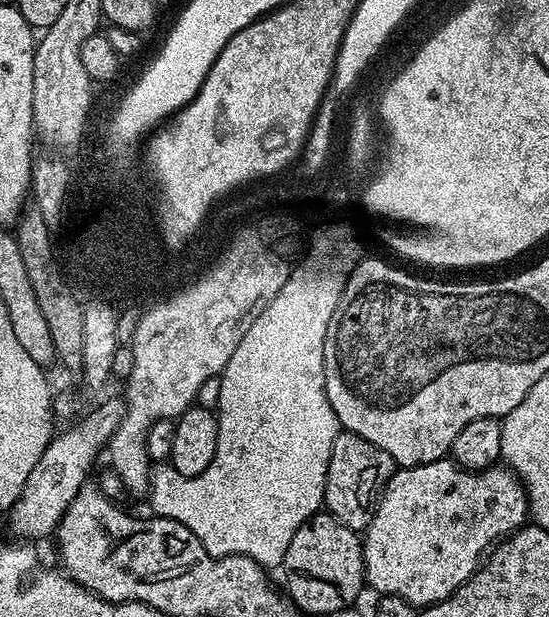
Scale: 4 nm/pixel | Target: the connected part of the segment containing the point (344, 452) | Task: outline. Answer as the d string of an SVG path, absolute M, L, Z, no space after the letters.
M340 430L337 441L333 441L333 453L329 453L323 507L349 529L366 531L379 504L379 496L396 470L395 459L389 457L385 449L373 445L373 441L365 441L365 437L357 433Z

